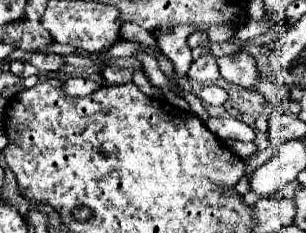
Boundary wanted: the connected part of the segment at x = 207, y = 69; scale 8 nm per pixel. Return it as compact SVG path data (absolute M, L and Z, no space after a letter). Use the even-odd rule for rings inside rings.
M211 53L201 55L195 63L191 63L191 67L189 67L189 71L187 71L187 77L193 79L193 81L199 81L199 83L219 79L217 59L215 59Z

